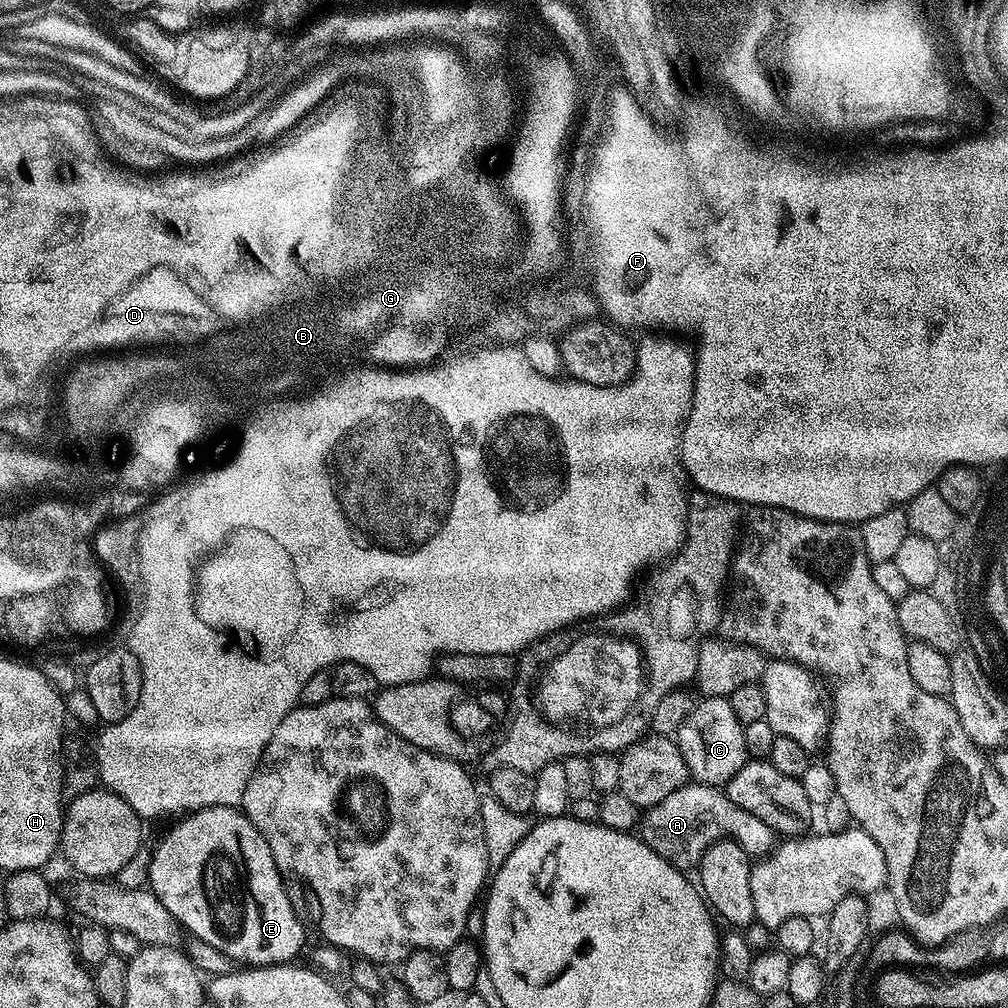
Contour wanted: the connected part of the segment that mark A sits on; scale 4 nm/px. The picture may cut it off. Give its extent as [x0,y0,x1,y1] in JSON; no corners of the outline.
[638,782,774,870]

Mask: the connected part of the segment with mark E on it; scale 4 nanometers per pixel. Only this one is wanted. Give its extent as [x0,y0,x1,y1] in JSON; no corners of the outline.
[148,806,306,966]

